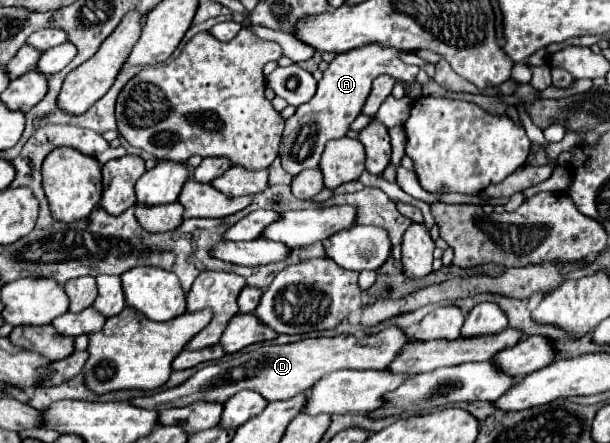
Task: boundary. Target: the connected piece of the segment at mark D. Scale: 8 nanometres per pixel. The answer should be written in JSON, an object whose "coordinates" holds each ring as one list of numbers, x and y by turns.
{"coordinates":[[388,327,378,335,368,335,358,341,354,335,336,335,336,337,308,337,288,345,262,345,250,353,244,353,234,359,222,359,198,369,190,379,182,385,154,393,144,397,130,399,136,407,146,407,154,411,186,407,196,401,208,403,224,403,232,395,242,389,250,389,260,393,266,401,290,399,306,389,310,389,324,373,332,373,338,369,386,369,392,359,406,345,406,335,398,327]]}

